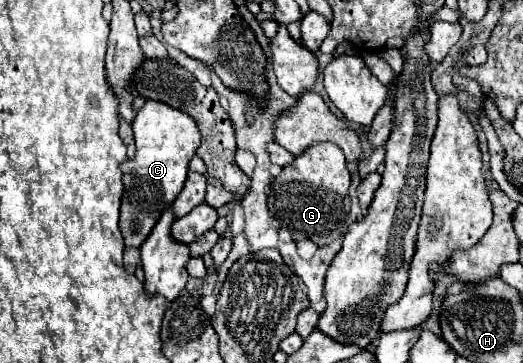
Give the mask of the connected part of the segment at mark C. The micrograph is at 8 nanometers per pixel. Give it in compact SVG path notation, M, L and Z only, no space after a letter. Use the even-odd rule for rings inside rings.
M146 100L146 104L134 116L136 156L120 164L122 170L122 208L120 208L120 232L126 246L140 248L152 232L160 214L174 202L188 174L188 162L200 146L200 130L196 122L168 104Z

